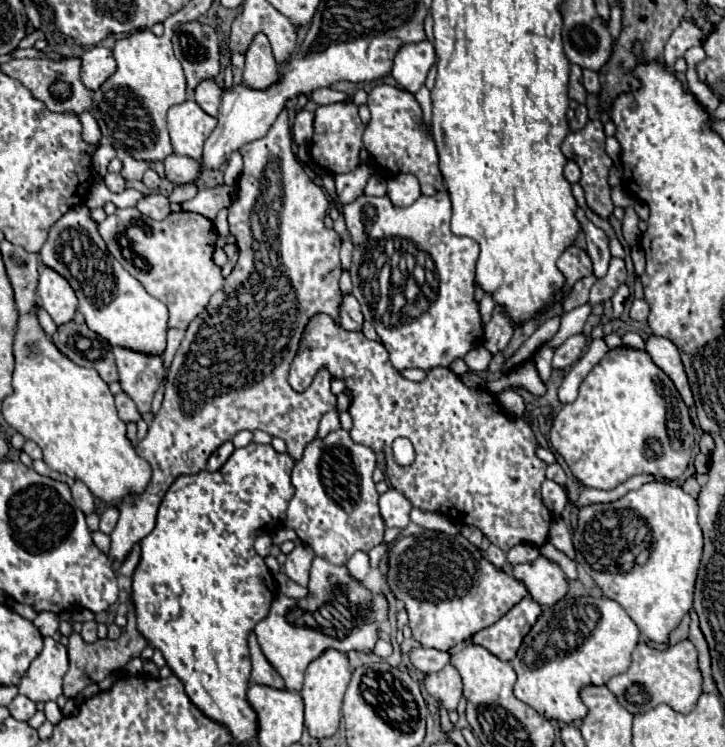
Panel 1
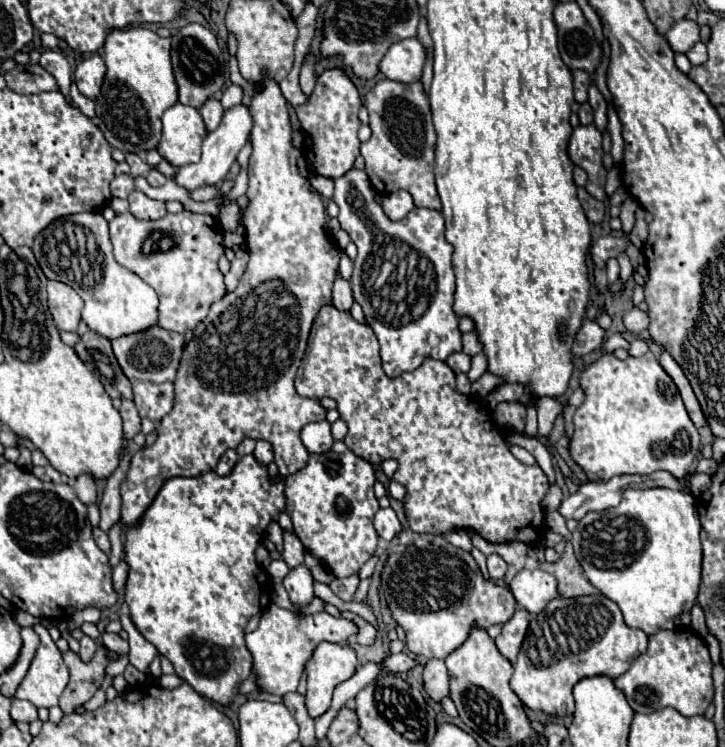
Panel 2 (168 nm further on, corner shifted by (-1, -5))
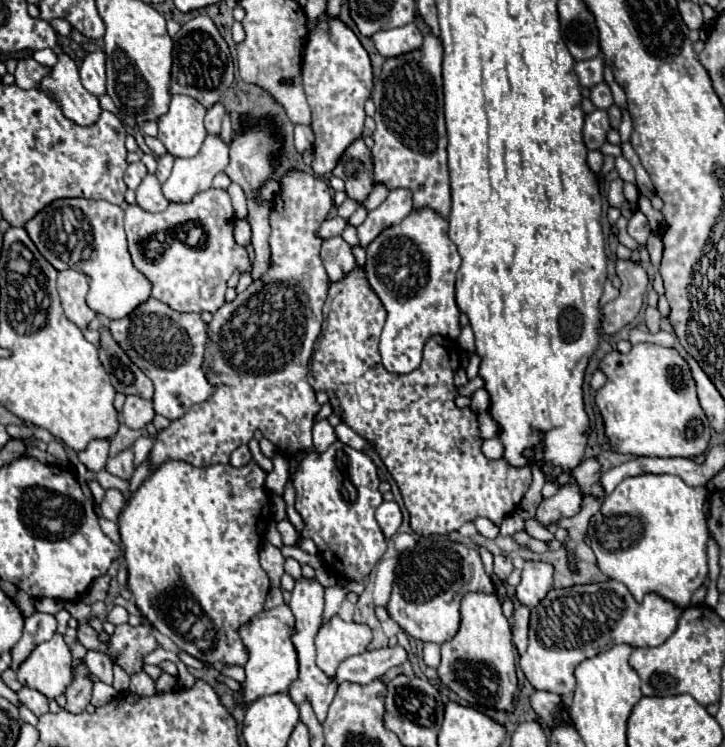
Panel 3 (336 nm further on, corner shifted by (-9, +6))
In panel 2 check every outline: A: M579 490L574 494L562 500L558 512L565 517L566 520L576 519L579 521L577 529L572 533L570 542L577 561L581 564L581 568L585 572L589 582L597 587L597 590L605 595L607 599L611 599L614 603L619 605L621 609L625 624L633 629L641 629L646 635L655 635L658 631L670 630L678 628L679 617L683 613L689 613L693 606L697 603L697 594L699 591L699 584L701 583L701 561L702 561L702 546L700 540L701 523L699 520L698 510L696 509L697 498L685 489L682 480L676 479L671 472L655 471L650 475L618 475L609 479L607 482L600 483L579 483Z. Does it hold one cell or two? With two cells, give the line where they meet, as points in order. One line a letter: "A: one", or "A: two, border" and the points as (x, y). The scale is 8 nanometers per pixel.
A: two, border (684, 489), (664, 486), (627, 488), (615, 506), (590, 510), (579, 521)

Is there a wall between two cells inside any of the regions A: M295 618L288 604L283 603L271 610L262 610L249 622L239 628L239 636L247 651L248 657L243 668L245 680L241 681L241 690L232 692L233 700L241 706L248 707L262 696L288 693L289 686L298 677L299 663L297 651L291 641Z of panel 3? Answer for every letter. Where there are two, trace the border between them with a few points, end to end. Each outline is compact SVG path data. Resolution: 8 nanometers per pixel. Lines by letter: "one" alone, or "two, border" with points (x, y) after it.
A: one

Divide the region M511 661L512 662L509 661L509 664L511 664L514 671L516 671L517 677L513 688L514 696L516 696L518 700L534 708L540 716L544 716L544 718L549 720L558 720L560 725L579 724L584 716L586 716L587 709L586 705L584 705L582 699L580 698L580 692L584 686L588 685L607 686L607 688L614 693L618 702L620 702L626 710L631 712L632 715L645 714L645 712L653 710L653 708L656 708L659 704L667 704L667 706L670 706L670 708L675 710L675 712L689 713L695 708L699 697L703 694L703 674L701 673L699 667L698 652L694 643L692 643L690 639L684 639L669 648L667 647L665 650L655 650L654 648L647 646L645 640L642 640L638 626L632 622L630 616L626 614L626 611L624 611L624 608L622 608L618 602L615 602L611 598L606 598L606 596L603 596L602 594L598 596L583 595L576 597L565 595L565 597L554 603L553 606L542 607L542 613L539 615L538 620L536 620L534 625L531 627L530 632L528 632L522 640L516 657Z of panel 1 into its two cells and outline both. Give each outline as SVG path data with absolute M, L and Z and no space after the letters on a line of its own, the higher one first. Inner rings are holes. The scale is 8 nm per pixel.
M565 595L553 606L542 607L542 613L522 640L514 660L509 661L516 671L514 696L528 704L549 720L558 720L560 725L581 723L586 716L586 705L580 698L584 686L606 685L610 678L627 672L632 663L632 652L642 640L638 626L632 622L624 608L611 598L598 595L570 597Z
M684 639L665 650L655 650L641 640L632 652L632 663L627 672L610 678L605 686L632 715L645 714L659 704L667 704L675 712L689 713L703 694L703 674L697 649L690 639Z

